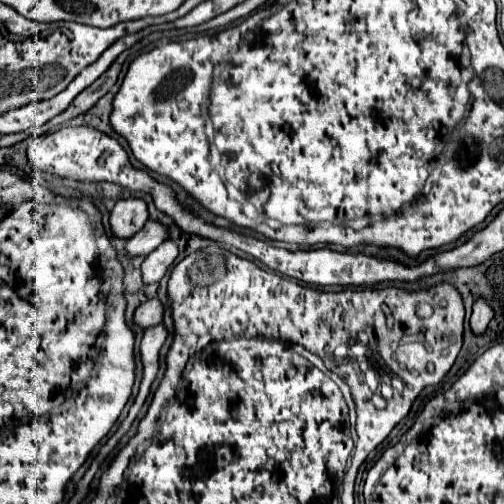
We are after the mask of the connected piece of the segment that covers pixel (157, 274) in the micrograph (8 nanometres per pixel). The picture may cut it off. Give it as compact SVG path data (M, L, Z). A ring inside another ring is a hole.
M168 239L158 249L154 249L142 263L144 283L160 281L176 257L178 257L178 243L176 241Z

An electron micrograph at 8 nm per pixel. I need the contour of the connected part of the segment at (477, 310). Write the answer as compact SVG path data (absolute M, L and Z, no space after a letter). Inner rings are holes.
M480 297L474 301L472 307L472 317L470 317L470 327L474 333L484 333L484 329L488 327L490 319L494 317L494 309L490 307L486 297Z

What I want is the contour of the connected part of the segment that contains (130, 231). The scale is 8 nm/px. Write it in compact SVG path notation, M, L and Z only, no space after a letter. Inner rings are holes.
M140 197L118 199L110 213L110 225L116 237L126 237L126 239L132 237L144 227L146 221L148 221L148 205Z

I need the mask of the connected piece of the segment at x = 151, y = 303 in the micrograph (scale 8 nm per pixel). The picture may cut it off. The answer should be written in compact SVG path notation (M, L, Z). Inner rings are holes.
M148 299L144 301L136 313L134 313L134 321L142 327L142 329L148 329L156 323L162 323L162 317L164 317L164 305L158 301L158 299Z

